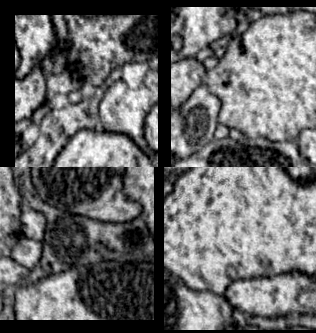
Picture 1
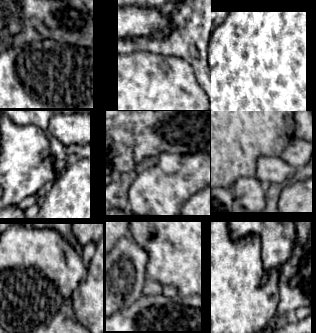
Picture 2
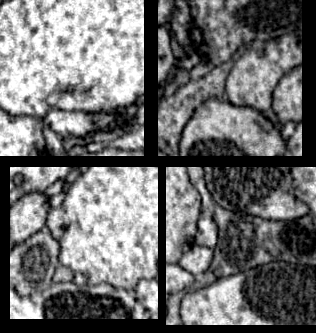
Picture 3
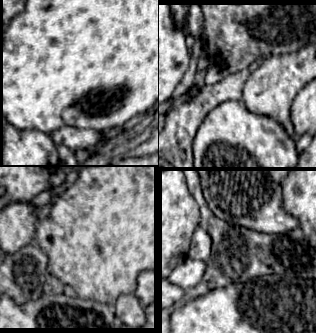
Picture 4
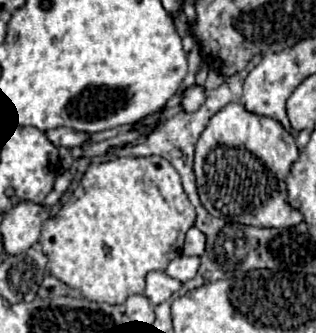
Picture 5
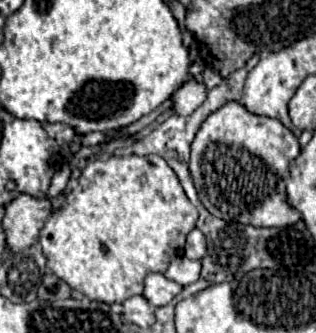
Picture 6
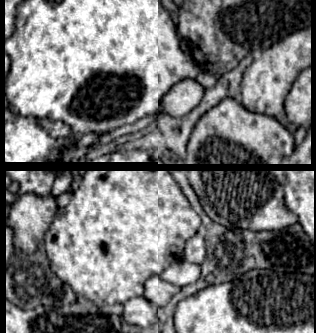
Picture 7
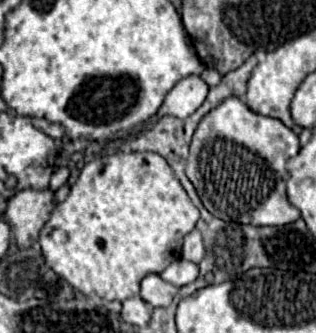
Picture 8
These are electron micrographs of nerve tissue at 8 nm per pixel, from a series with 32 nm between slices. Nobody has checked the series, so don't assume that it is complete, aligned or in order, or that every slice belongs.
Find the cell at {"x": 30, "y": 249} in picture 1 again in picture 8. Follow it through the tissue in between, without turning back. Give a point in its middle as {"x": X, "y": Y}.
{"x": 181, "y": 273}

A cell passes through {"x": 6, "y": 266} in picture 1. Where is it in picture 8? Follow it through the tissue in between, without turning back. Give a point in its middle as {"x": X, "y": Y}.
{"x": 158, "y": 294}

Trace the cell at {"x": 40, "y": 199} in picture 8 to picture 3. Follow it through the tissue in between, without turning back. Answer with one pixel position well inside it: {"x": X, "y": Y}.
{"x": 28, "y": 215}

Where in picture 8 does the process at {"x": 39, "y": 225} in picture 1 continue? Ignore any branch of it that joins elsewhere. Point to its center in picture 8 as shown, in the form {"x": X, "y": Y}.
{"x": 194, "y": 250}

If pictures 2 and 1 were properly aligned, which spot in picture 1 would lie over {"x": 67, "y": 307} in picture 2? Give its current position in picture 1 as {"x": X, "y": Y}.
{"x": 118, "y": 182}

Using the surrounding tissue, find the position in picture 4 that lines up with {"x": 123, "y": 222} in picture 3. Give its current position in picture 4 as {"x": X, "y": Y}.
{"x": 109, "y": 238}

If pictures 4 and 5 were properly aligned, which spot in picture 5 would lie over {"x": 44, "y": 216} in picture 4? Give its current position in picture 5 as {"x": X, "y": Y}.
{"x": 50, "y": 219}

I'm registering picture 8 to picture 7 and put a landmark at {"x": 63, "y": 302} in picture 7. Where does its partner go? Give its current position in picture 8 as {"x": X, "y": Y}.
{"x": 58, "y": 297}

